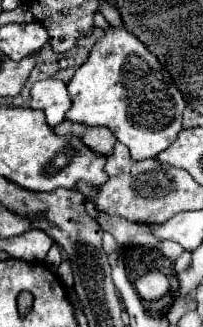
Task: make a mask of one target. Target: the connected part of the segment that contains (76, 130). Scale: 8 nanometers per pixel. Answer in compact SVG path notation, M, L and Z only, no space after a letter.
M63 121L61 125L53 127L53 133L75 135L85 143L85 147L89 147L93 153L103 155L103 157L107 157L113 151L113 145L117 141L113 137L113 133L109 133L109 129L89 127L89 125L81 125L81 123L73 123L73 121Z

